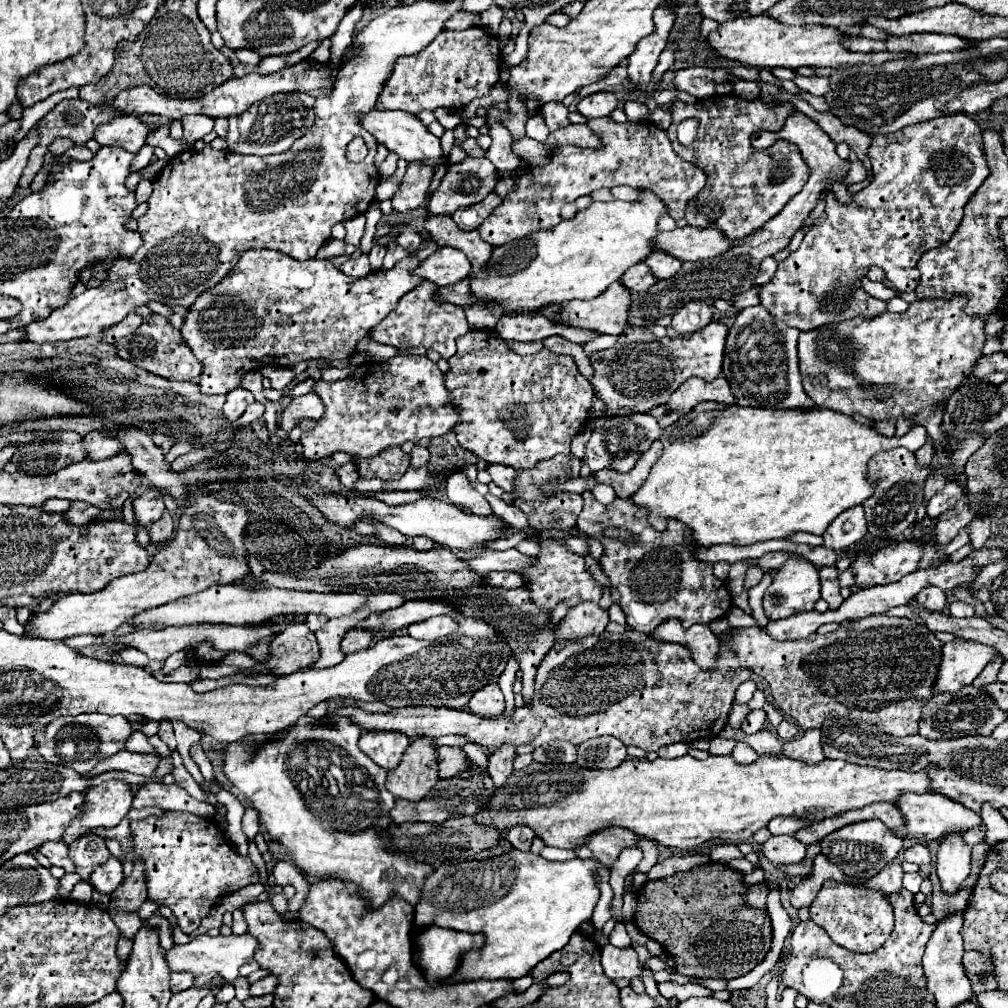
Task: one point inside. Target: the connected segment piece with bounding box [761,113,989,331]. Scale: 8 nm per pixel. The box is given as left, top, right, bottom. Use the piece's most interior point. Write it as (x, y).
(922, 176)

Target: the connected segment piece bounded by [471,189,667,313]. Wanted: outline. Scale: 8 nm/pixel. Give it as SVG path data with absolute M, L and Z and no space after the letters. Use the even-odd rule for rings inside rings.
M639 189L639 195L639 201L591 203L573 219L561 221L553 229L531 233L519 241L495 247L489 267L485 267L481 273L475 275L475 279L471 279L471 291L485 301L501 303L507 309L507 313L533 313L551 303L597 297L599 293L603 293L603 289L617 281L631 265L645 261L645 257L651 253L651 241L655 239L655 233L659 233L657 221L661 215L667 213L667 207L649 189Z

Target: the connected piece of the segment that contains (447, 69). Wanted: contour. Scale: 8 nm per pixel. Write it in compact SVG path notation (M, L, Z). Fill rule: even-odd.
M469 27L465 31L445 29L423 51L411 57L399 57L395 61L393 73L383 85L383 91L375 107L403 109L415 115L419 111L437 107L461 109L473 99L489 95L491 87L497 81L499 81L497 39L485 33L481 27Z

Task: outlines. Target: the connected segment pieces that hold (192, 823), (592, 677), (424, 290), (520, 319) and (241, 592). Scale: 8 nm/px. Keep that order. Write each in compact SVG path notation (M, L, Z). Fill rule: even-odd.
M165 811L165 815L161 817L149 815L141 821L131 821L131 835L135 843L135 857L145 861L149 899L159 905L167 905L175 913L179 927L187 935L199 927L201 919L211 911L211 907L217 903L221 895L239 891L241 887L259 881L257 869L251 865L249 857L235 855L235 851L229 847L225 839L225 833L213 819L203 819L183 811Z
M625 631L619 635L601 633L595 637L583 637L583 641L565 641L563 645L553 645L553 649L545 655L535 675L535 693L529 703L515 707L513 715L503 717L475 717L469 709L451 709L451 707L403 707L393 709L389 713L367 713L359 707L343 707L337 715L351 717L353 723L361 725L361 729L385 729L385 731L401 731L409 739L425 735L425 737L441 737L449 733L465 735L473 743L487 745L491 749L503 745L545 745L555 739L569 741L573 745L581 745L591 737L613 735L623 745L635 745L643 751L657 751L669 743L691 743L697 739L713 739L727 725L727 715L735 699L737 687L751 677L749 669L743 669L739 661L735 661L735 653L721 643L719 647L719 667L711 673L703 673L699 665L693 661L691 651L683 645L675 643L659 643L645 633ZM727 669L735 669L735 677L727 677Z
M423 281L423 285L415 287L407 297L399 301L399 305L375 327L369 331L369 339L385 345L407 345L407 347L427 347L437 351L443 359L449 359L455 353L455 341L469 331L469 323L465 319L465 311L459 305L437 299L437 287L431 281Z
M505 315L499 319L495 331L501 339L541 341L541 339L551 337L551 335L561 335L561 337L569 339L571 343L579 343L579 345L585 345L601 335L601 333L595 333L589 329L571 329L567 325L553 325L551 321L547 321L541 315L535 315L535 317L527 317L527 315L507 317Z
M235 585L225 587L211 587L203 593L181 597L157 609L149 609L139 613L133 619L133 625L139 629L159 629L167 625L191 625L191 623L265 623L271 621L275 615L319 615L319 617L347 617L357 613L367 603L365 595L359 593L313 593L313 591L291 591L291 589L277 589L277 587L259 587L259 589L245 589Z

